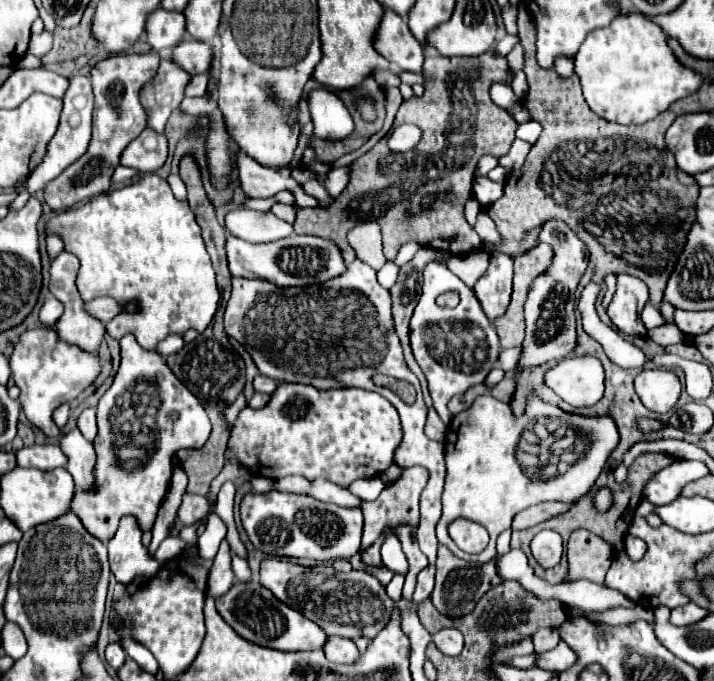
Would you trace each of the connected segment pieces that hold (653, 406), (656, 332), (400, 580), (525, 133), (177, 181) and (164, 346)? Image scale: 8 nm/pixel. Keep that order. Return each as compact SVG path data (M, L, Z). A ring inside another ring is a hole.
M644 369L634 381L636 393L642 403L654 413L668 413L682 391L680 379L674 371L668 369Z
M668 323L668 325L662 325L662 327L650 329L648 331L648 337L652 341L656 341L658 345L662 345L662 347L668 347L668 345L674 345L674 343L684 341L684 333L674 323Z
M394 575L390 583L386 585L385 589L390 596L390 598L394 601L398 601L402 595L402 588L404 584L404 576L403 575Z
M530 121L530 123L522 123L516 131L516 137L522 141L528 141L530 145L534 145L534 141L538 141L542 133L542 125L538 125L538 121Z
M170 175L170 177L168 177L168 183L170 183L170 187L172 187L172 191L174 191L176 199L186 201L186 187L184 187L182 179L180 179L178 175Z
M174 333L174 335L166 337L166 339L158 345L158 353L160 353L160 355L164 355L164 357L168 357L168 355L178 353L182 347L184 347L184 337Z

